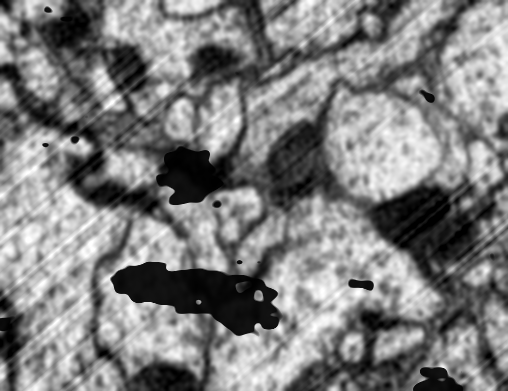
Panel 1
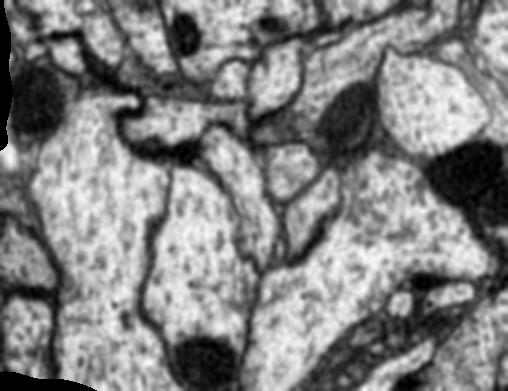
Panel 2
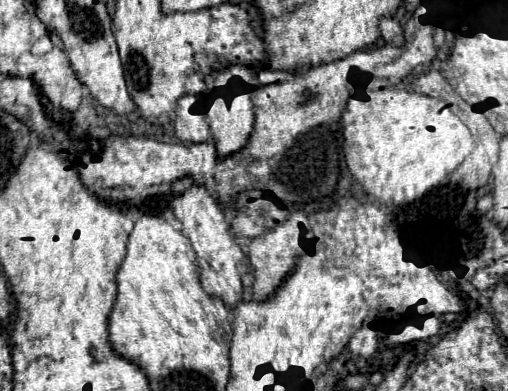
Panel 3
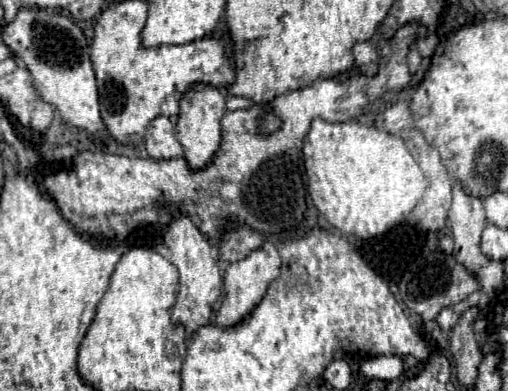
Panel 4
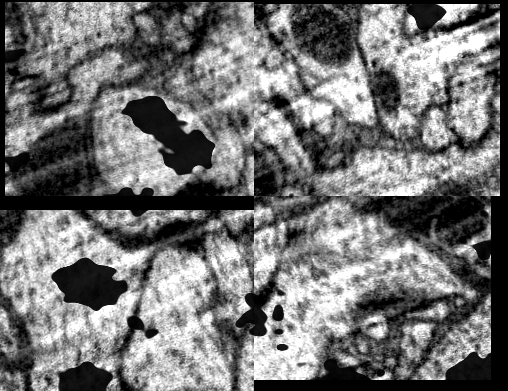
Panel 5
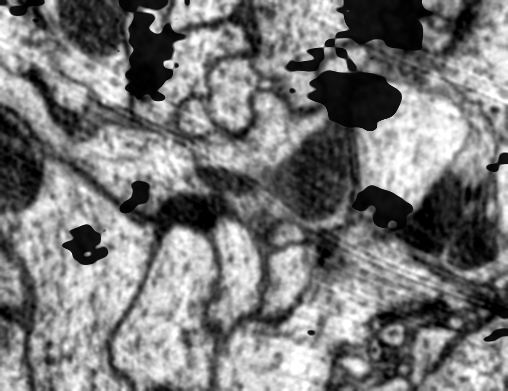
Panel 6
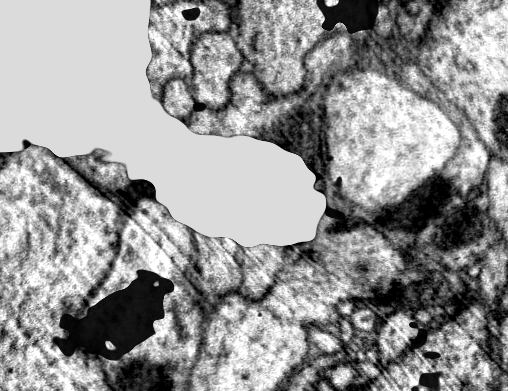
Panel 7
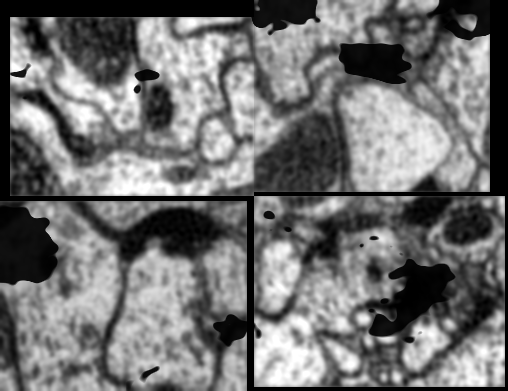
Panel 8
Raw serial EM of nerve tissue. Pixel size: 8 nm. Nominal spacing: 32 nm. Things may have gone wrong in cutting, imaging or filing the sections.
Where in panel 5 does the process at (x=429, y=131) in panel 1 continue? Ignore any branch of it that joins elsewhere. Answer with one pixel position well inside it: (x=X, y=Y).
(x=149, y=146)

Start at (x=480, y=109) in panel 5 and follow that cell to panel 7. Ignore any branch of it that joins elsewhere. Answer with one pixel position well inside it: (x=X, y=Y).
(x=215, y=59)

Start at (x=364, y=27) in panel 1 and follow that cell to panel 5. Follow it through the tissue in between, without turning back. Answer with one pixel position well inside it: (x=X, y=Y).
(x=149, y=29)

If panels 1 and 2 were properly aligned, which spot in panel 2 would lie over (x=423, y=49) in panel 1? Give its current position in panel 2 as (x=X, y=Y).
(x=460, y=16)

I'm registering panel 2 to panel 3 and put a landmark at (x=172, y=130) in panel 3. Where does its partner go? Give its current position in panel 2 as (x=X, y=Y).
(x=207, y=89)

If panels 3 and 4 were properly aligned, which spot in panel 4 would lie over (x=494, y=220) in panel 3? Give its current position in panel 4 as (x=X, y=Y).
(x=459, y=257)

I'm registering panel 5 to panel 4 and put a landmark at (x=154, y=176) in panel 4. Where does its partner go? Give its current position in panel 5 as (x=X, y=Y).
(x=428, y=167)

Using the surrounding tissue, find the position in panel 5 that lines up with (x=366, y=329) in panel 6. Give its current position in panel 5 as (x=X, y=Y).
(x=348, y=320)

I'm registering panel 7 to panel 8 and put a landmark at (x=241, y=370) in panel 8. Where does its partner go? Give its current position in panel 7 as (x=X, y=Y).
(x=226, y=346)

